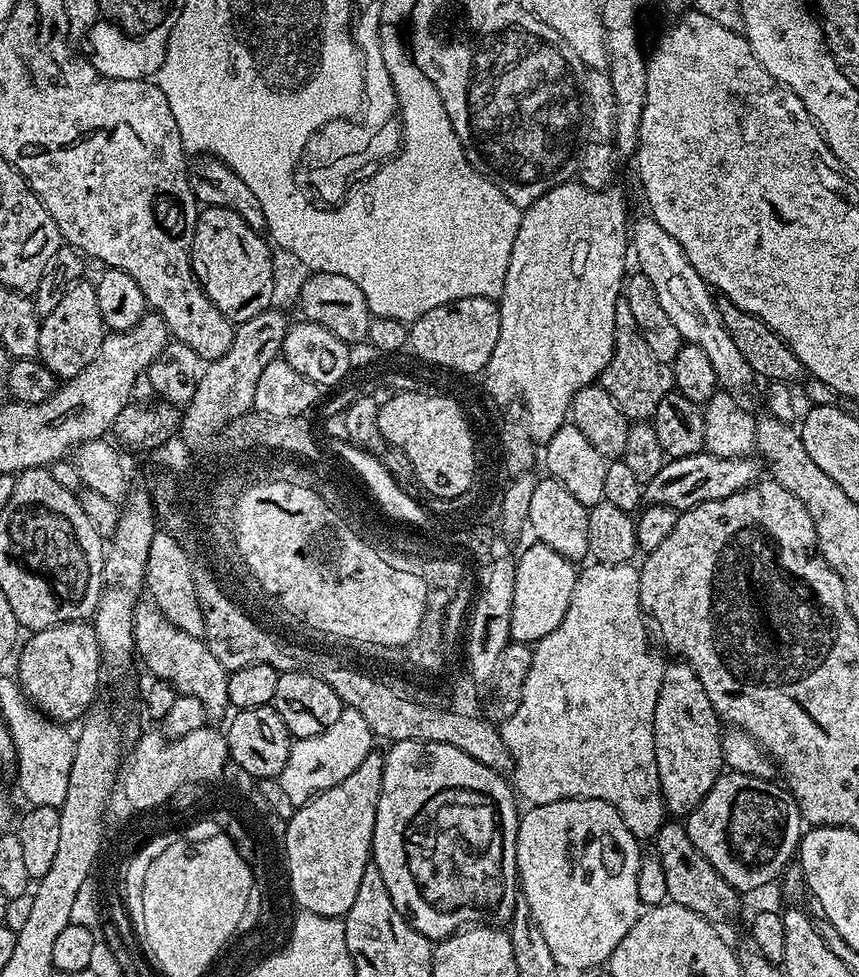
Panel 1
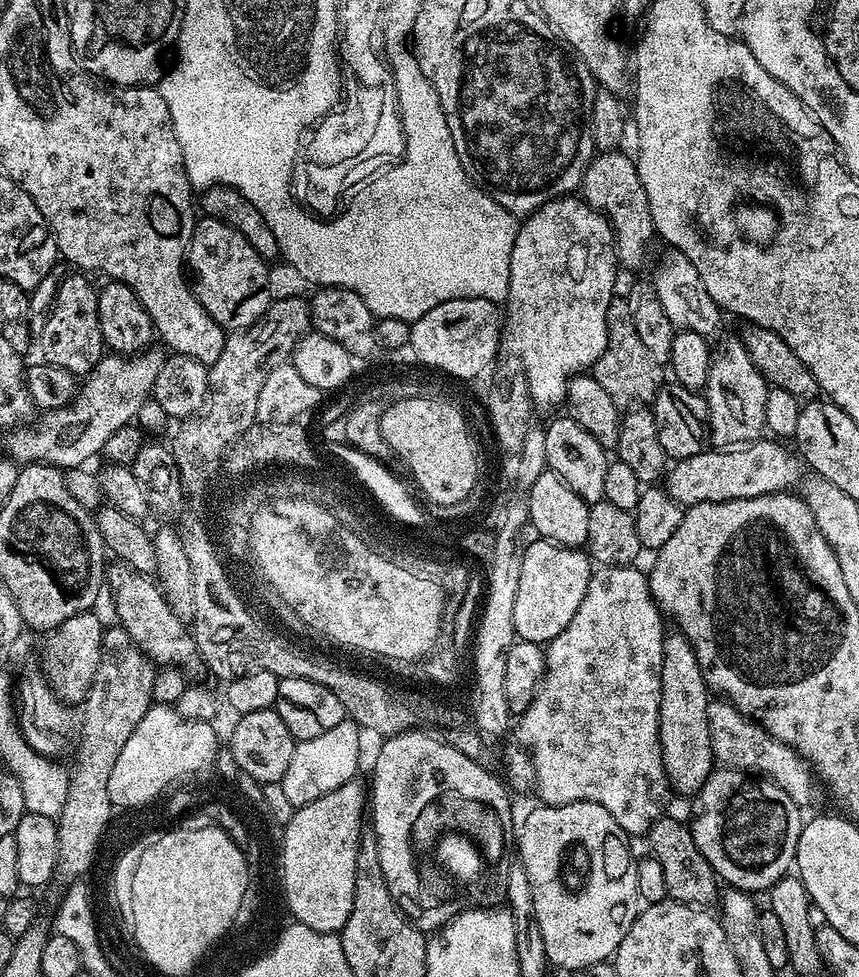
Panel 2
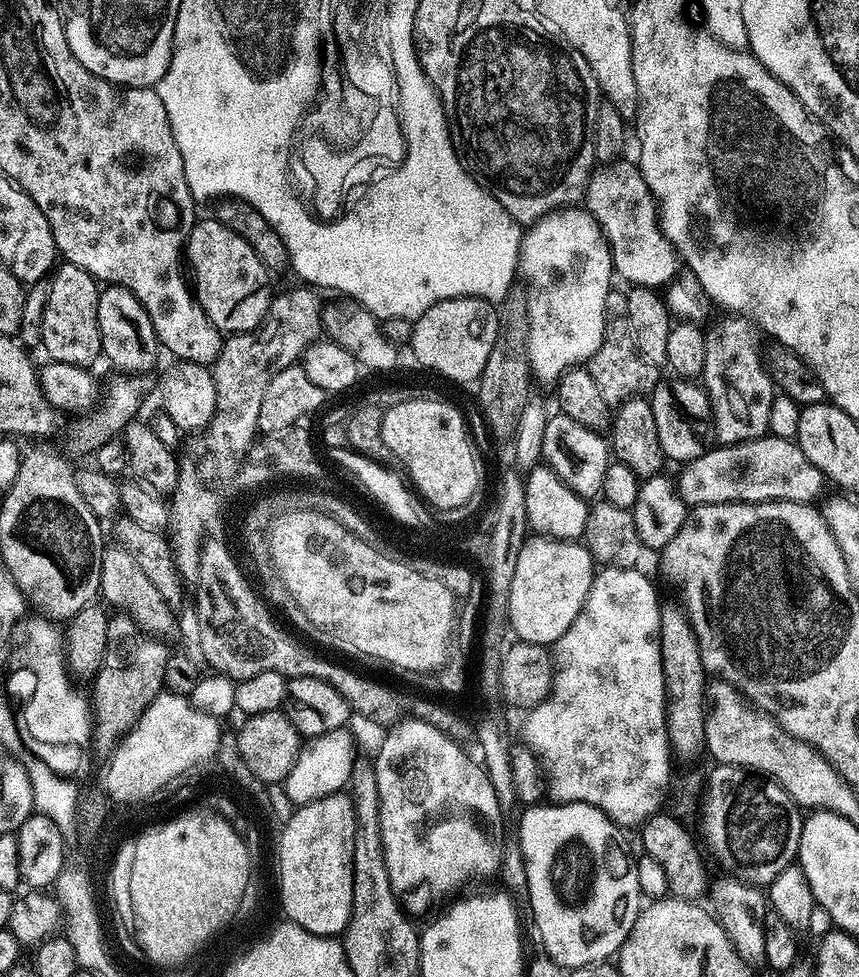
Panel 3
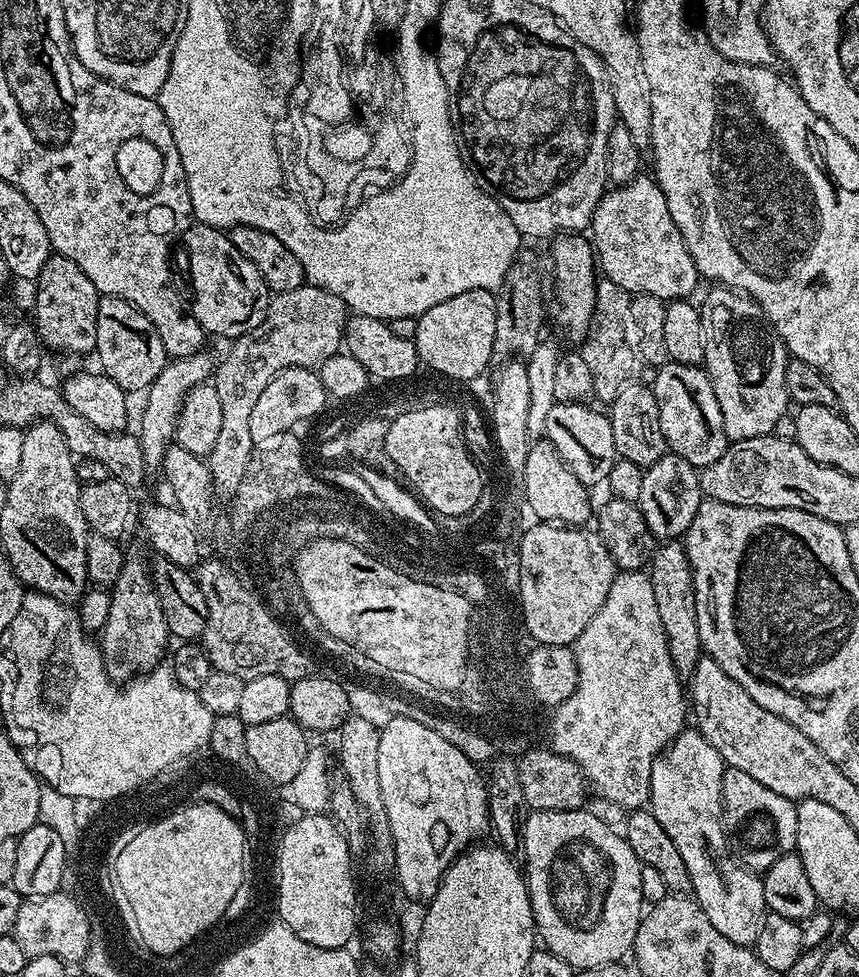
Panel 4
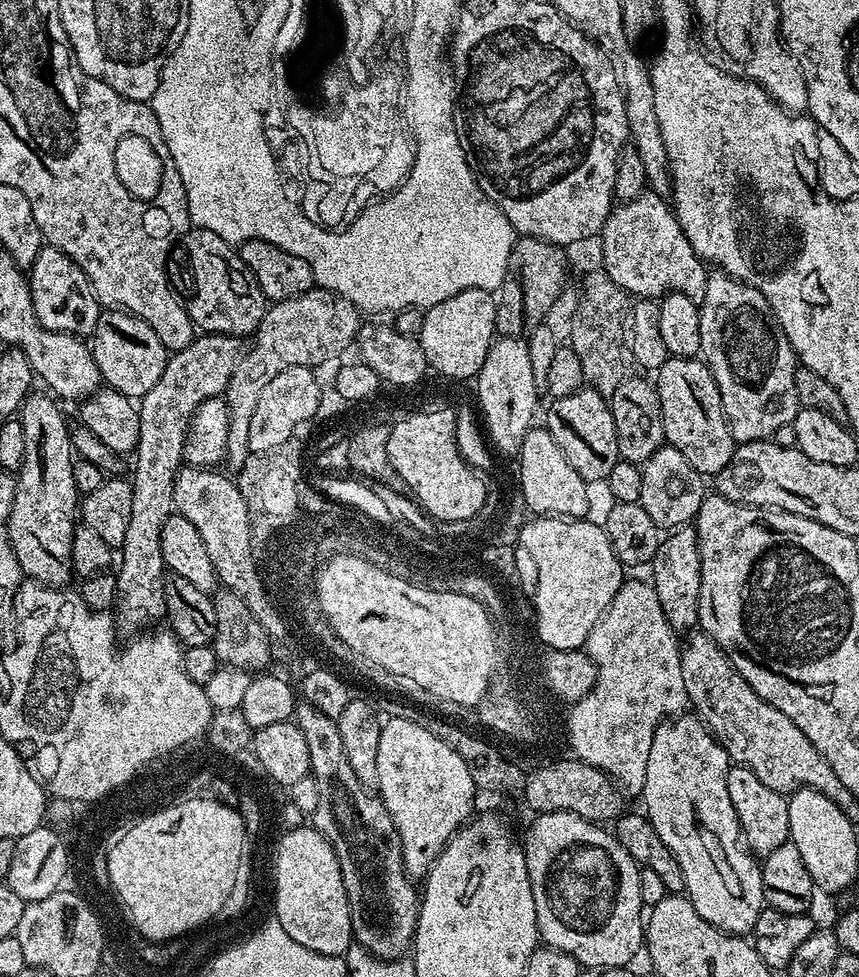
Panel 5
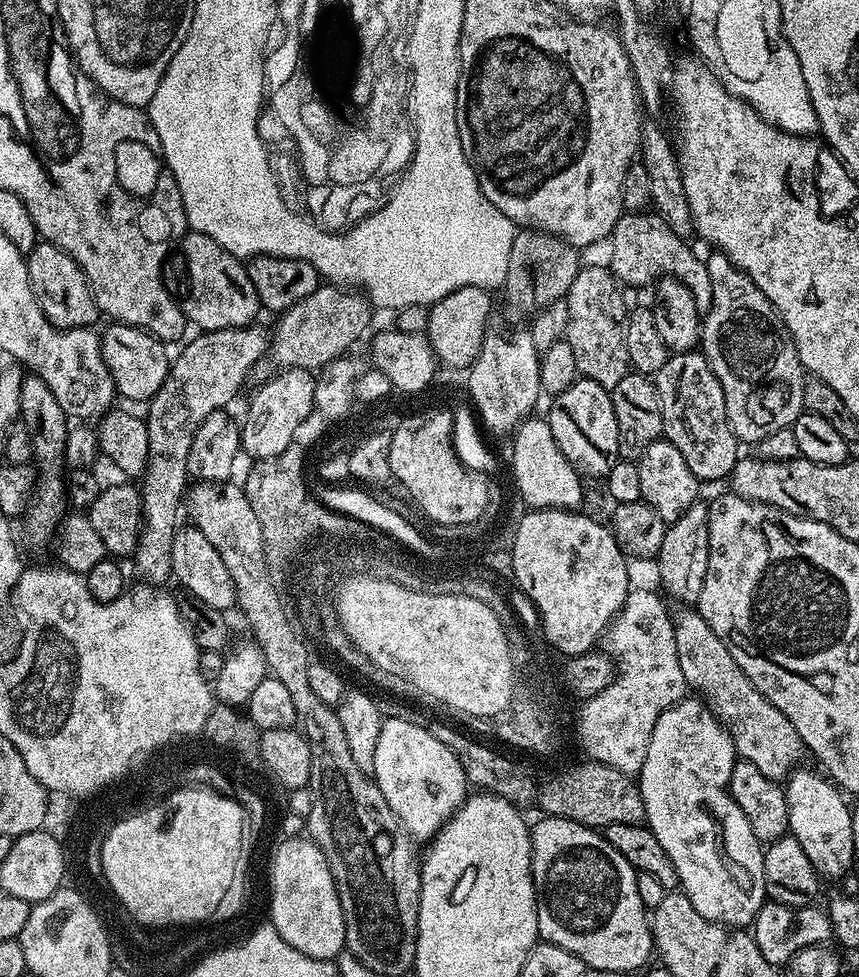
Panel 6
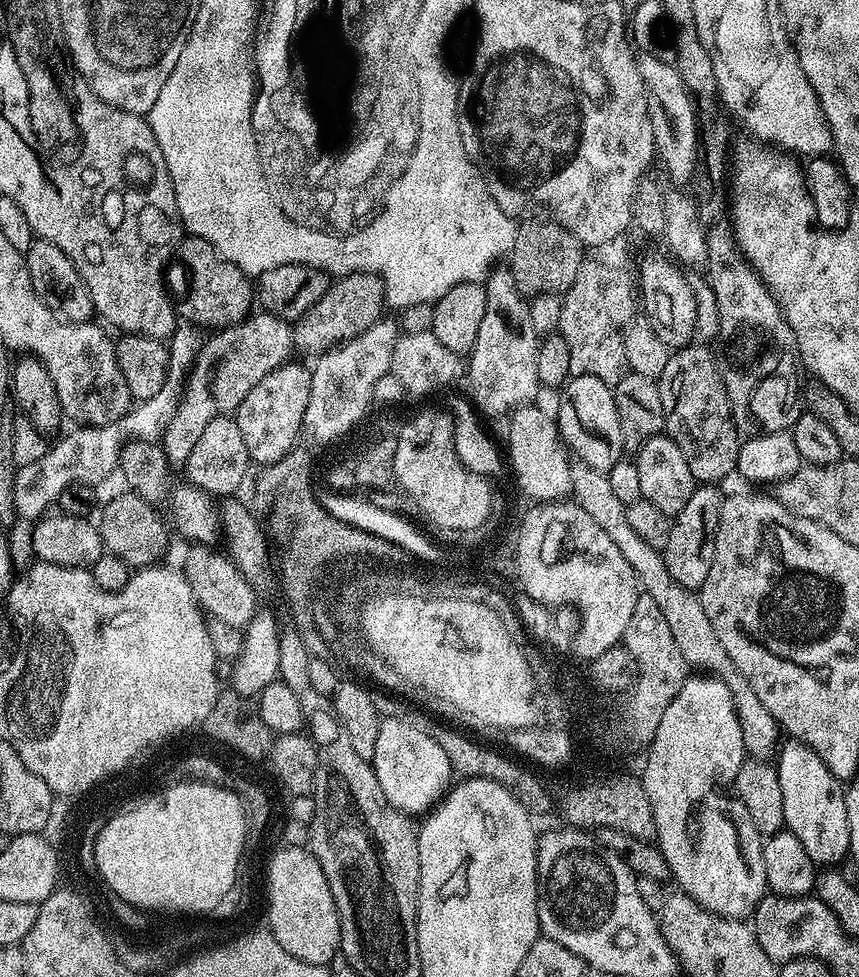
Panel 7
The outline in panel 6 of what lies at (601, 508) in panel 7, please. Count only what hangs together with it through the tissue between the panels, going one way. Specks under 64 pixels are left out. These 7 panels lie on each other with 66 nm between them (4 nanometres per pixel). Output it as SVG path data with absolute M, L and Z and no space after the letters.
M676 604L669 611L674 626L675 645L678 653L678 664L682 669L685 685L697 692L720 719L724 729L736 747L736 755L741 760L758 766L766 778L777 782L787 781L797 771L799 762L806 756L806 749L794 722L768 701L756 689L754 682L746 678L742 666L734 662L726 642L710 629L700 612L692 606Z

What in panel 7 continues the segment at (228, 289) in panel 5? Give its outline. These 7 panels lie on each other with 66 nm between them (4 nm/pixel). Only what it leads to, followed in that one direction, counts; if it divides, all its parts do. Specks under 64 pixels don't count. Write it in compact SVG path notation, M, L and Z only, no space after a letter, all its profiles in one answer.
M188 234L178 245L178 260L188 267L188 297L179 301L178 312L189 325L219 330L238 324L254 308L254 284L238 266L234 266L210 242Z

